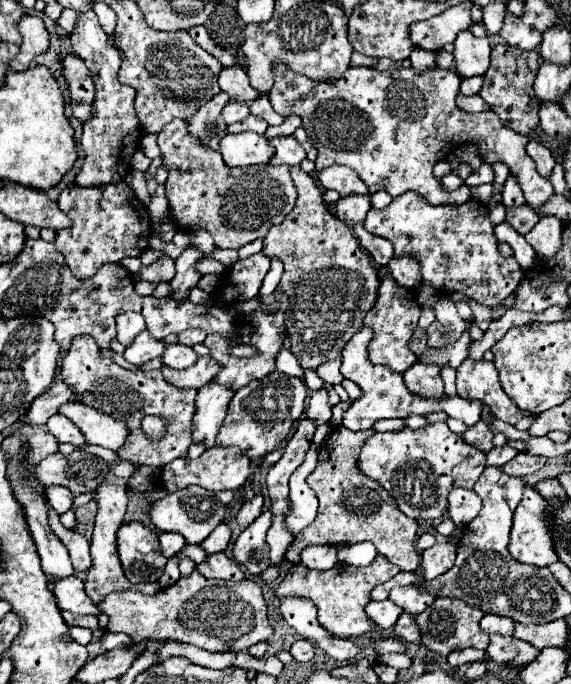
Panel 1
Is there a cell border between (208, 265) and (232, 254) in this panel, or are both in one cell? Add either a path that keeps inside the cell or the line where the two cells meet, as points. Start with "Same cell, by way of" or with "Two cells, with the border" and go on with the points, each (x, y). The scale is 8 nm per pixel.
Two cells, with the border (204, 257), (215, 258), (216, 260), (219, 260), (222, 264), (224, 264), (224, 267), (226, 269)

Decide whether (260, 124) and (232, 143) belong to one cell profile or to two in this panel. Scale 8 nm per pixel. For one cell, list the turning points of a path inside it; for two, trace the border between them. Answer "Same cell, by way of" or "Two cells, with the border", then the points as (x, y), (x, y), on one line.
Two cells, with the border (228, 133), (238, 134), (241, 132), (251, 131), (257, 134), (265, 135)

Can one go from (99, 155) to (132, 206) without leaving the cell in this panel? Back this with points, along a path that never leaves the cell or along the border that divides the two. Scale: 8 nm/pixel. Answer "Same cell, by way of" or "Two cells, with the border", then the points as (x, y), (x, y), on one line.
Two cells, with the border (74, 185), (82, 187), (103, 187), (103, 184), (114, 184), (126, 181)

